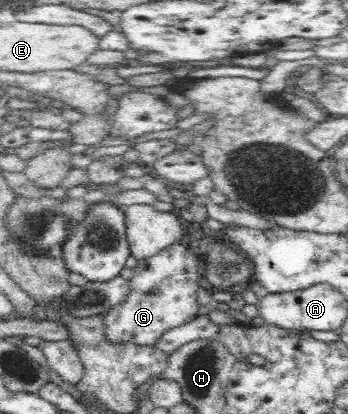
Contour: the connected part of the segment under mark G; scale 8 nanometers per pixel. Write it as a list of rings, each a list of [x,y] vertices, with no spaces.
[[[176,242],[161,249],[152,257],[137,260],[137,266],[128,279],[130,280],[130,293],[126,293],[126,299],[120,305],[114,305],[112,309],[108,309],[106,313],[102,314],[109,343],[113,343],[113,345],[116,345],[116,343],[134,343],[136,346],[155,346],[160,337],[168,331],[192,321],[198,315],[198,309],[200,309],[196,300],[196,291],[200,287],[198,281],[202,278],[199,273],[198,258],[189,247],[187,248],[180,242]]]

